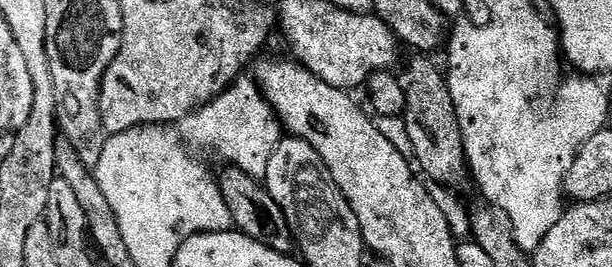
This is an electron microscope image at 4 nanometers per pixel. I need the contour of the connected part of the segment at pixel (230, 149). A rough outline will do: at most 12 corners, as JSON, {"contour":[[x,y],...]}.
{"contour":[[244,75],[192,114],[186,135],[243,166],[282,125]]}

